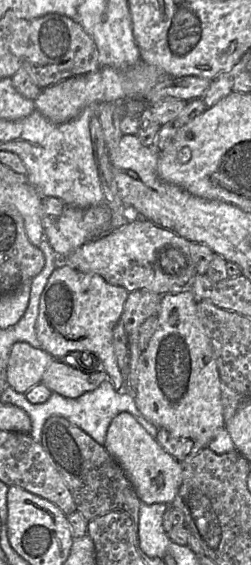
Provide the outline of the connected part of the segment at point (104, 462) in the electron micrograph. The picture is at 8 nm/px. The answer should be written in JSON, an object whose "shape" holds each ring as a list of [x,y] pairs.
{"shape":[[[51,416],[45,421],[40,444],[68,487],[76,511],[84,520],[88,522],[114,510],[126,512],[132,519],[133,540],[137,548],[140,500],[124,470],[105,447],[61,416]]]}

